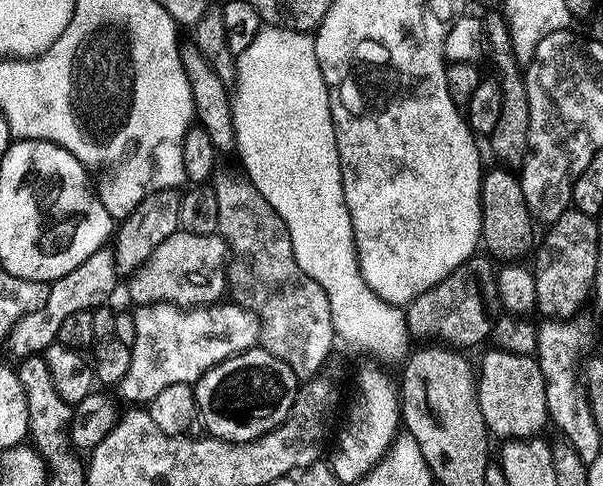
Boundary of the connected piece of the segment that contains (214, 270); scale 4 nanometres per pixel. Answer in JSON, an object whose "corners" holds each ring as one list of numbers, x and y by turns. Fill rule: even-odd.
{"corners":[[175,231,154,253,132,272,128,283,128,295,133,304,143,305,171,301,181,305,211,305,226,291,226,264,230,252,220,234,199,235,189,231]]}

